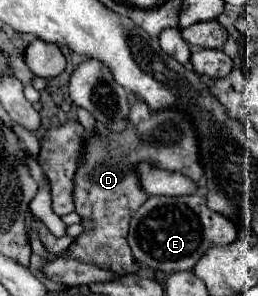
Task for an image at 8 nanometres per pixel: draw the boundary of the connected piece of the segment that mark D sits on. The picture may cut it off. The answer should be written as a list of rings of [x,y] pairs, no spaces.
[[[131,101],[131,123],[125,133],[109,133],[103,125],[85,143],[85,155],[81,167],[75,173],[75,211],[87,221],[87,235],[75,239],[69,245],[69,257],[115,271],[115,273],[137,273],[139,265],[127,245],[127,231],[133,213],[145,203],[147,195],[137,183],[133,163],[147,161],[159,169],[179,171],[193,183],[203,181],[203,169],[199,165],[197,135],[193,125],[179,111],[157,111],[153,113],[145,103]]]

